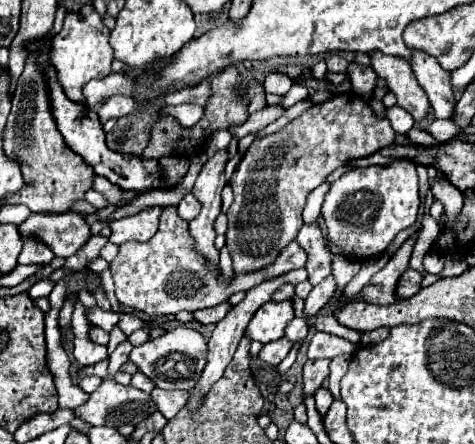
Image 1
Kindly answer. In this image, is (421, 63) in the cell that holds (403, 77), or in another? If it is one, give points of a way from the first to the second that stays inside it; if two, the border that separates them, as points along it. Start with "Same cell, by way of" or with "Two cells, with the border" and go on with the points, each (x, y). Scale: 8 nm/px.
Two cells, with the border (409, 60), (410, 67), (412, 68), (412, 73), (414, 73), (416, 81), (419, 81), (420, 87), (422, 87), (422, 89), (426, 92), (431, 107)

